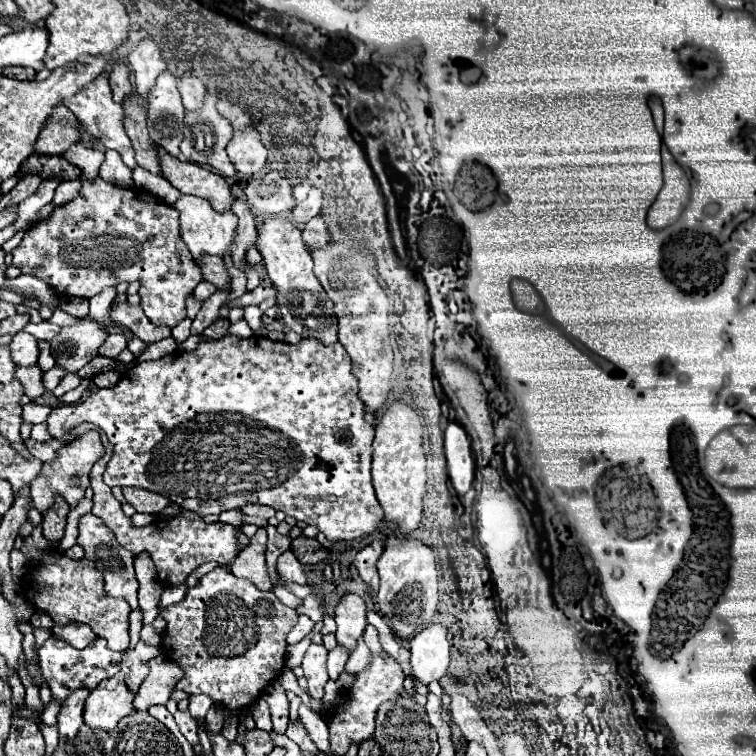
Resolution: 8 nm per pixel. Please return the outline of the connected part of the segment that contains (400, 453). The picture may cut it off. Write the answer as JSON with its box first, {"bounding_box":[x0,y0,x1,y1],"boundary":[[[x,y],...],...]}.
{"bounding_box":[372,403,426,537],"boundary":[[[392,403],[376,425],[372,483],[384,509],[382,523],[396,523],[404,537],[418,529],[422,517],[422,497],[426,491],[426,455],[422,449],[422,419],[404,403]]]}

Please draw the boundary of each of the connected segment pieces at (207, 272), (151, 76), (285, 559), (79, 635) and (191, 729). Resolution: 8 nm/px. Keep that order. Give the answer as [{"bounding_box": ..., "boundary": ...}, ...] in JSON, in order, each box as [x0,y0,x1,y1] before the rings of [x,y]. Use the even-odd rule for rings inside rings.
[{"bounding_box":[202,255,232,291],"boundary":[[[206,255],[206,259],[202,259],[202,277],[204,277],[204,281],[214,283],[218,289],[228,289],[230,291],[232,277],[230,277],[222,257]]]},{"bounding_box":[128,39,166,101],"boundary":[[[142,39],[140,45],[128,55],[128,67],[134,75],[138,99],[148,101],[150,89],[156,85],[158,75],[166,71],[166,63],[158,53],[158,45],[152,39]]]},{"bounding_box":[276,551,306,583],"boundary":[[[284,551],[280,557],[278,557],[278,565],[276,565],[278,573],[282,579],[286,581],[292,581],[292,583],[306,583],[306,575],[302,571],[302,565],[300,561],[296,559],[294,551]]]},{"bounding_box":[52,623,96,649],"boundary":[[[68,623],[68,625],[54,625],[52,633],[60,639],[64,639],[66,643],[70,643],[76,649],[82,649],[90,643],[90,639],[96,639],[94,631],[86,625],[86,623]]]},{"bounding_box":[174,711,198,745],"boundary":[[[176,711],[174,713],[174,719],[178,723],[178,729],[180,733],[188,739],[188,743],[192,745],[198,745],[198,721],[188,713],[188,711]]]}]

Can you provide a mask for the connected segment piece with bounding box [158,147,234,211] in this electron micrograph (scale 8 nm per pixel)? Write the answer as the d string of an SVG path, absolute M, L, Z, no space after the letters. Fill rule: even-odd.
M158 147L158 151L160 151L160 167L164 171L164 177L180 193L204 197L206 201L210 201L210 205L216 211L230 211L234 197L224 177L190 161L180 161L176 157L170 157L162 147Z

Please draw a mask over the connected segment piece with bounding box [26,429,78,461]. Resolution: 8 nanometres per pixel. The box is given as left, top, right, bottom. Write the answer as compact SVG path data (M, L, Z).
M74 429L74 431L66 433L66 437L62 437L62 439L50 439L50 441L46 441L46 443L36 443L36 441L28 439L28 441L26 441L26 447L30 449L30 453L32 453L36 459L40 459L40 461L50 461L50 459L56 457L56 451L60 449L60 445L64 447L66 443L74 441L76 435L78 435L78 433L76 433L76 429Z

